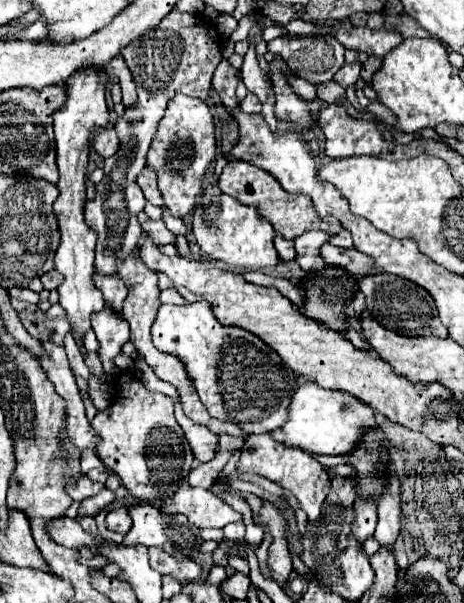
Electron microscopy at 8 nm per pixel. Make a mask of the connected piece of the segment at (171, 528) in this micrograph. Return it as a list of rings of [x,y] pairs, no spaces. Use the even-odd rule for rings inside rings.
[[[135,505],[129,507],[129,515],[133,519],[133,527],[131,531],[125,535],[123,545],[145,545],[145,547],[159,547],[165,553],[173,555],[177,561],[187,561],[187,559],[195,559],[201,553],[201,545],[203,545],[203,537],[201,537],[201,529],[193,523],[187,521],[185,515],[165,515],[161,513],[157,507],[153,505]]]

